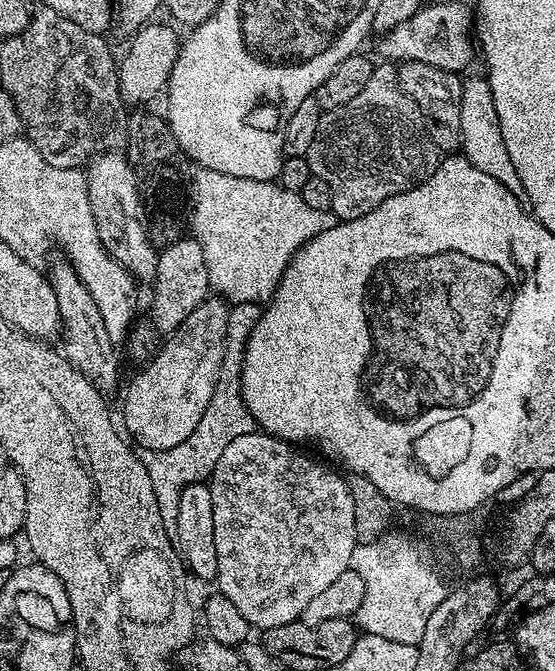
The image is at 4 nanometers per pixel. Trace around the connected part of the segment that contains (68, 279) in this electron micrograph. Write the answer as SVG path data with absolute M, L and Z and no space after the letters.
M61 258L52 269L47 269L46 275L54 290L54 298L58 300L58 314L62 321L62 337L64 336L63 355L98 391L111 394L116 388L116 379L120 376L120 360L116 357L118 348L110 342L110 334L106 334L106 325L102 323L102 314L90 290L86 290L82 278L67 259Z

